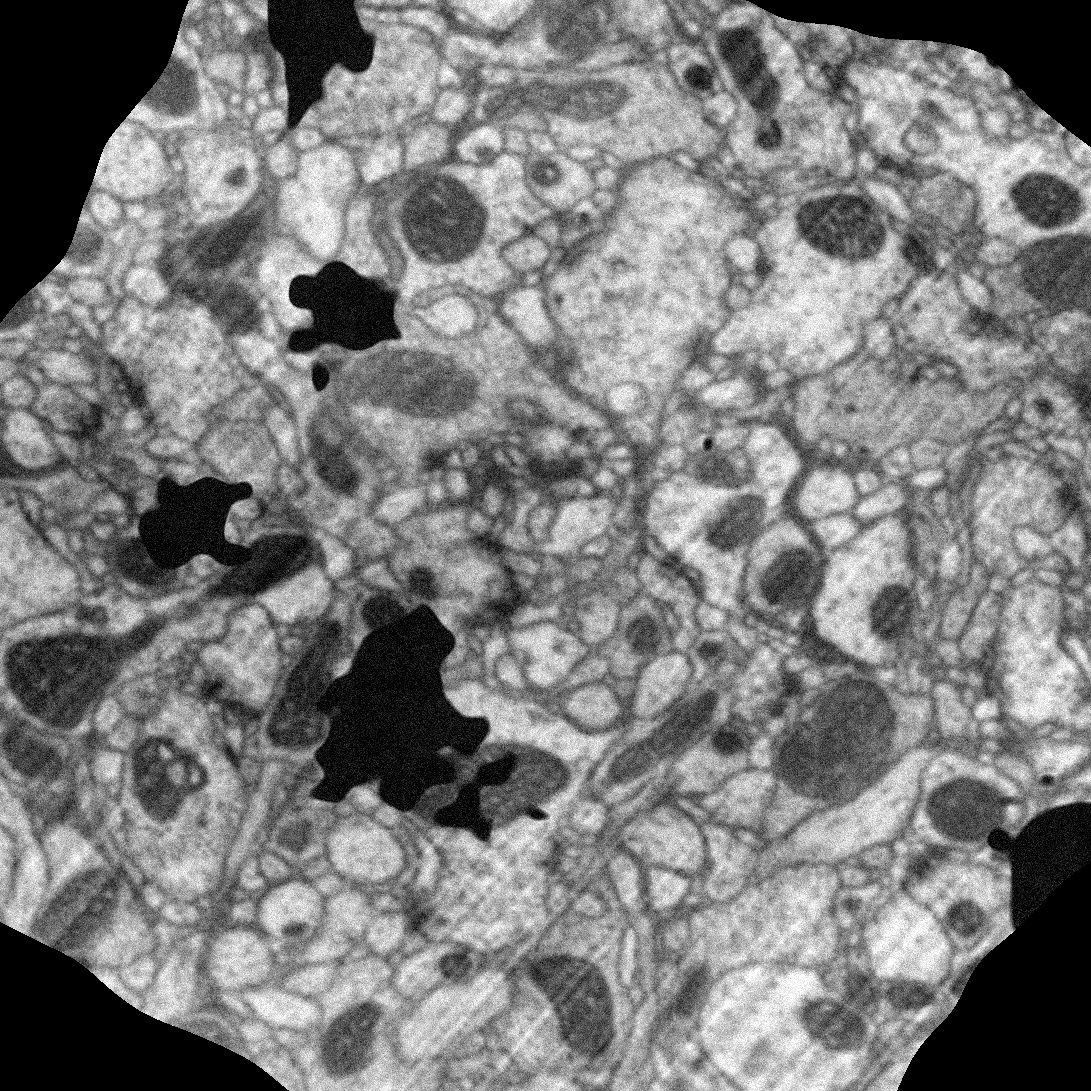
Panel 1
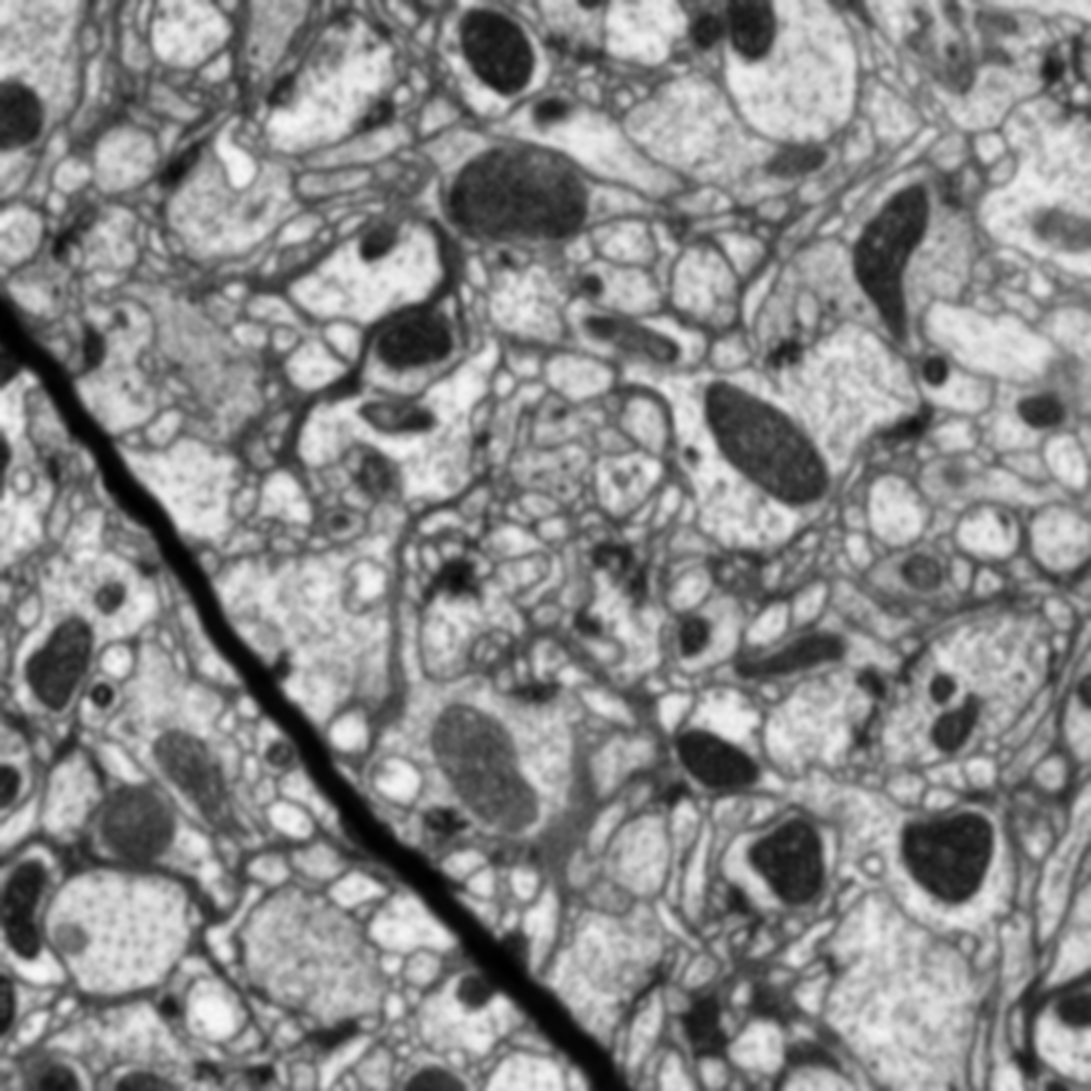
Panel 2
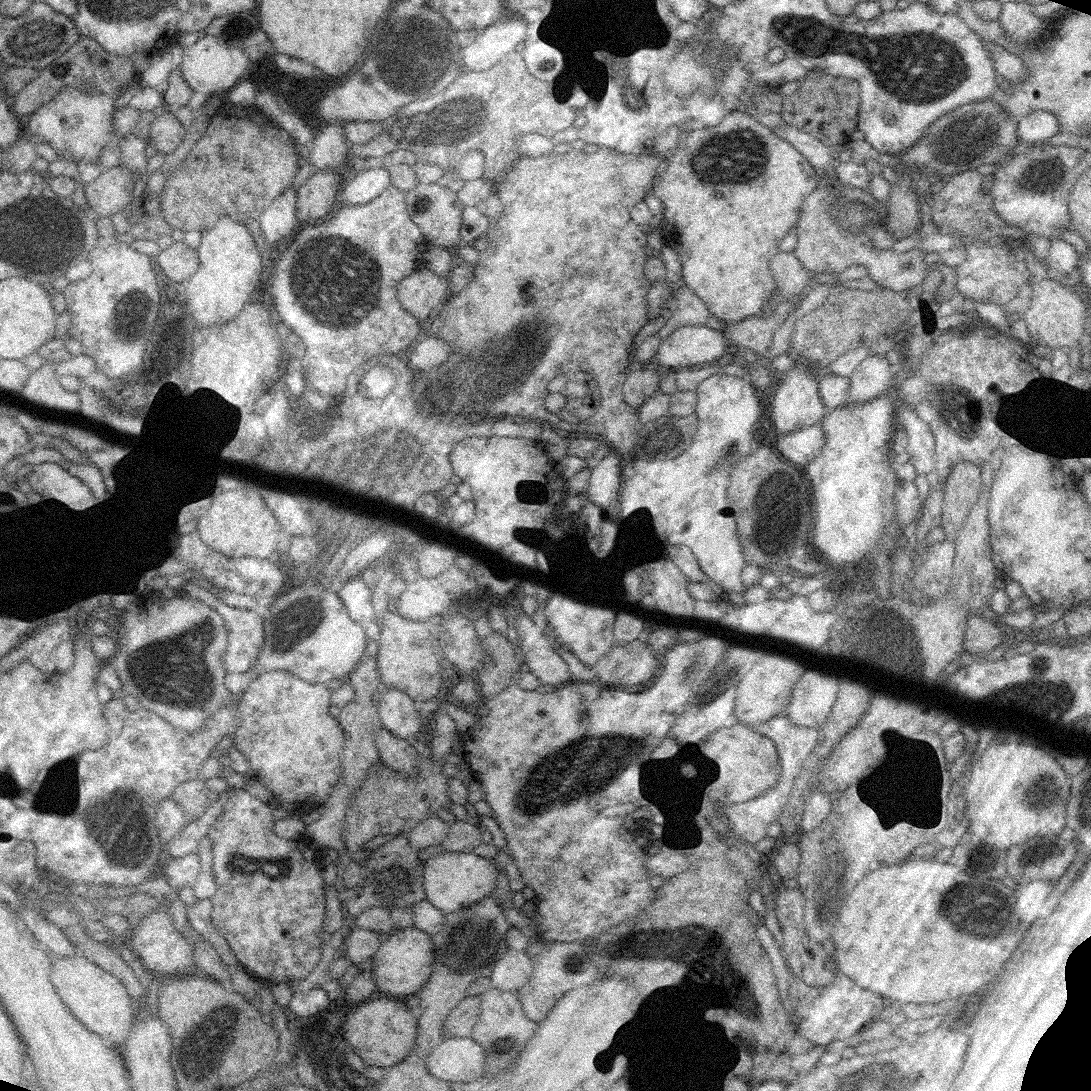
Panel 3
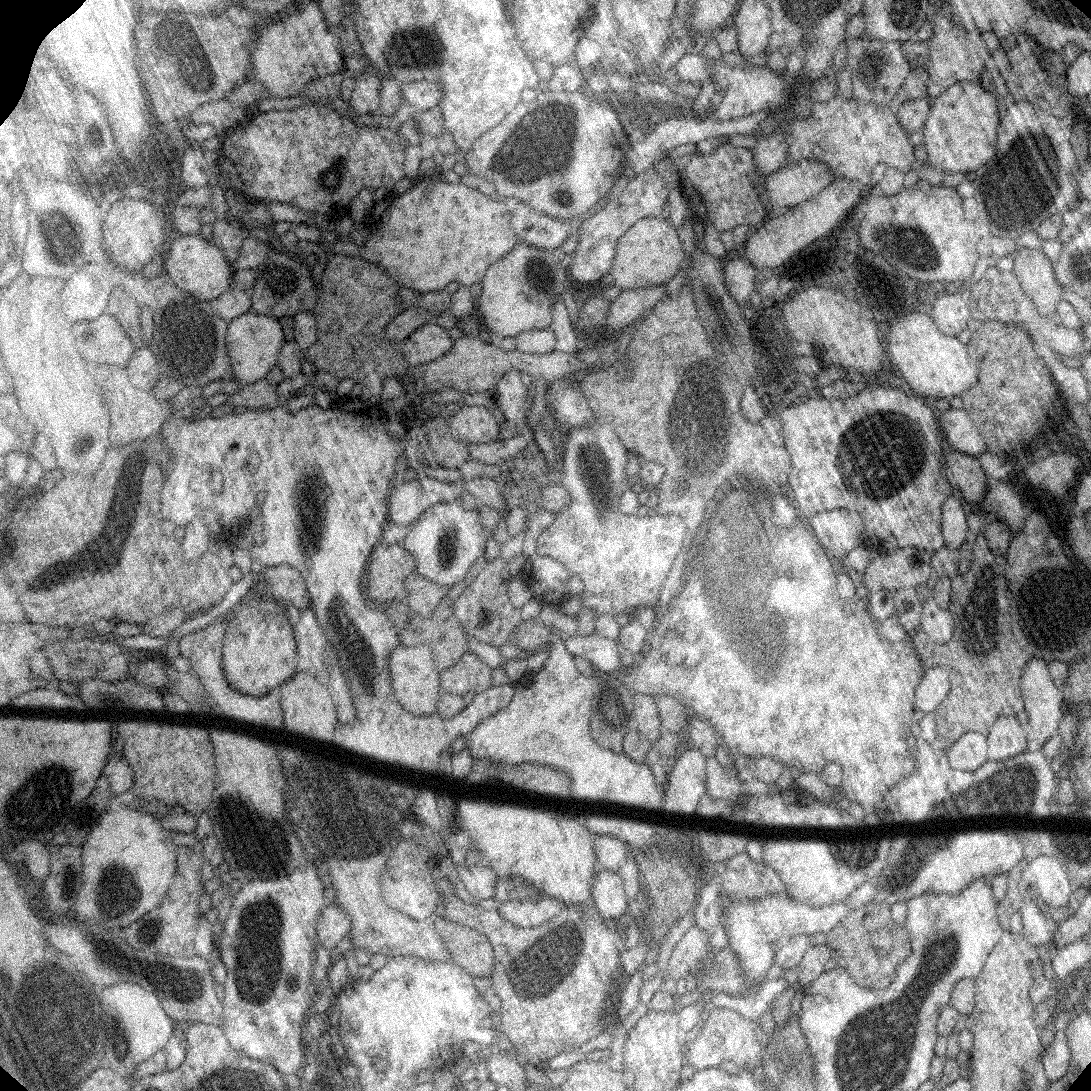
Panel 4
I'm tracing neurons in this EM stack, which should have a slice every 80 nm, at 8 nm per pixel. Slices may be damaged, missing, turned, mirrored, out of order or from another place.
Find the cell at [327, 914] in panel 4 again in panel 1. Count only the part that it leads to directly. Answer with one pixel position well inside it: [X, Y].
[953, 718]

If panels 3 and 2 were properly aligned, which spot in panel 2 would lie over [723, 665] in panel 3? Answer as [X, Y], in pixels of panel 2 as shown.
[620, 340]

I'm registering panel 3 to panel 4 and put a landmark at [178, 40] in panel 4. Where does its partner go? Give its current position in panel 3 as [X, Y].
[195, 1062]

